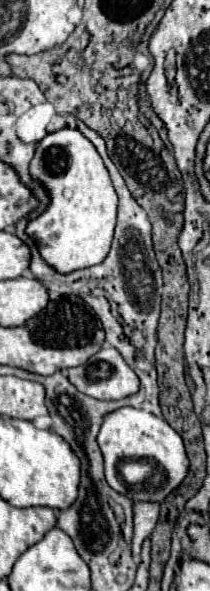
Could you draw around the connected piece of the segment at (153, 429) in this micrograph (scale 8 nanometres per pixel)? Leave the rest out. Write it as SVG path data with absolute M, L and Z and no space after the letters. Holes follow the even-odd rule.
M118 408L112 414L108 414L102 422L100 434L98 434L98 446L104 454L104 468L106 468L106 482L120 494L128 496L132 502L164 502L164 498L176 490L184 478L188 476L190 460L182 442L182 436L164 420L158 418L146 410L136 408ZM148 458L154 460L156 466L164 472L164 476L158 476L158 482L146 482L140 486L126 484L118 474L118 464L124 460L140 460Z

